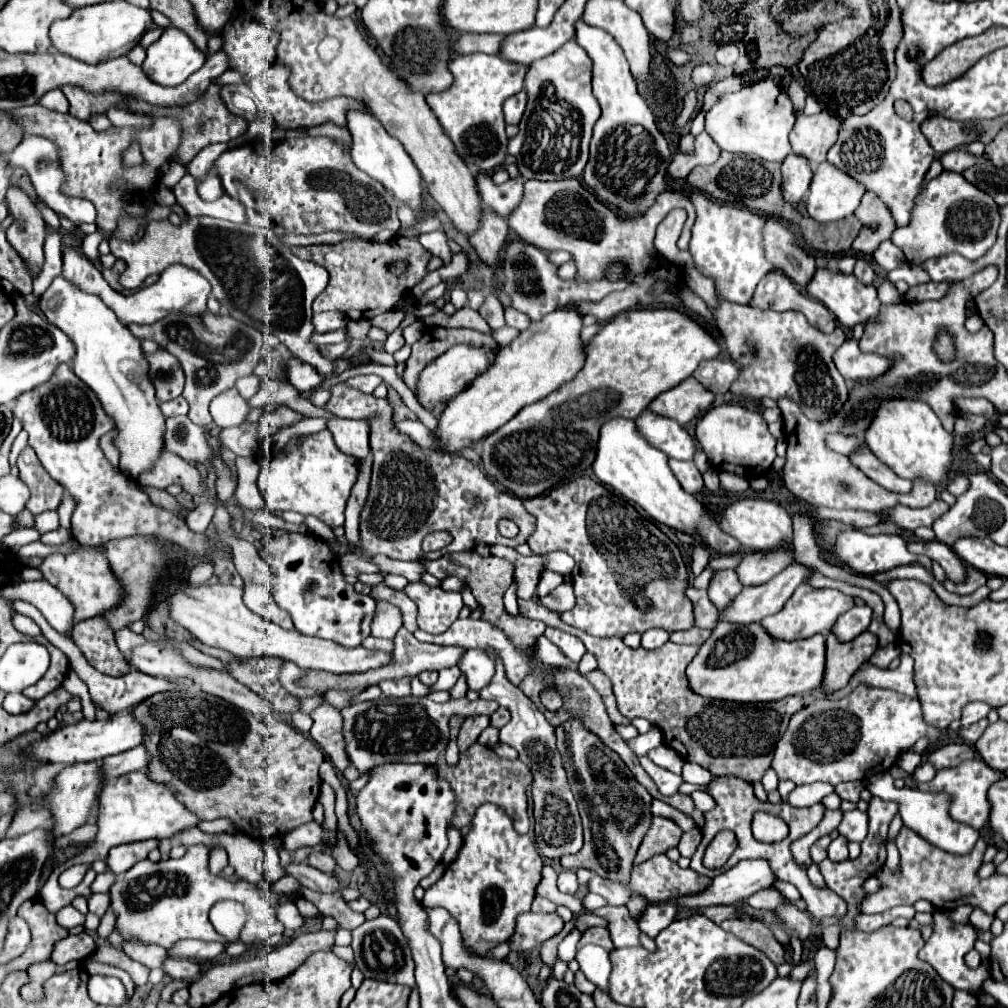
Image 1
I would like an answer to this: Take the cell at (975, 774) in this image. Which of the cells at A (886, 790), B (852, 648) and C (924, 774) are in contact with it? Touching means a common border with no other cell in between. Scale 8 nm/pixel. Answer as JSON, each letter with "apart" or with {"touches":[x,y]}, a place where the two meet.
{"A":{"touches":[948,808]},"B":"apart","C":{"touches":[927,781]}}

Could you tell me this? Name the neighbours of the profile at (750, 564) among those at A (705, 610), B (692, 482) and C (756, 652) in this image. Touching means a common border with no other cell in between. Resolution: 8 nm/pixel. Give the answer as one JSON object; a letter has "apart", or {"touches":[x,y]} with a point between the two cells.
{"A":"apart","B":"apart","C":"apart"}

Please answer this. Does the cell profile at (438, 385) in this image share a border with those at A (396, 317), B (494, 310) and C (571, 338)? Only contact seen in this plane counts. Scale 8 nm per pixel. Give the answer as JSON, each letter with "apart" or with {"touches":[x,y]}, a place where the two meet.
{"A":"apart","B":"apart","C":{"touches":[474,379]}}

